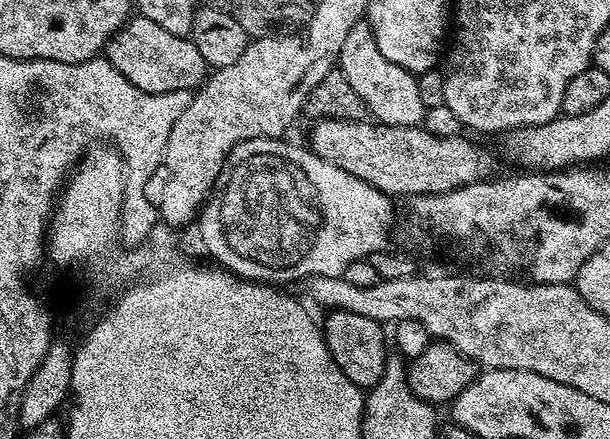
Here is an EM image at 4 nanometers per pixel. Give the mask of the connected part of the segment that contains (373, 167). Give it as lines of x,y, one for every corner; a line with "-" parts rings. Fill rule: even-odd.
323,118
312,123
313,131
309,134
308,149
315,156
327,160
327,164
335,164
335,168
343,168
343,172
351,172
351,176
359,176
367,184
379,188
384,194
445,194
449,190
460,190
462,186
472,182
484,182
494,177
497,162
493,154
485,146
476,146
466,136
456,138
440,138
431,136
421,126
384,126
376,120
331,120

